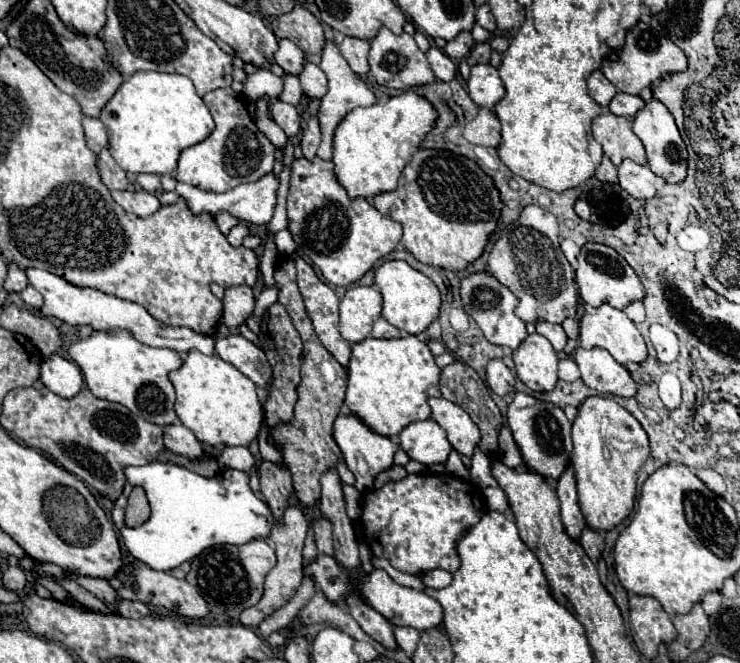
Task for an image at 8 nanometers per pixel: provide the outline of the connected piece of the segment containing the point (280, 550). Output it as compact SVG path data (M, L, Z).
M288 508L284 518L282 518L282 524L274 524L272 526L272 534L270 534L270 542L274 542L276 546L276 558L278 558L278 564L268 572L266 576L266 582L264 582L264 594L260 598L260 602L252 608L246 608L242 614L240 614L240 622L244 626L250 626L250 628L258 628L258 624L270 616L274 610L278 610L280 606L284 606L298 590L300 586L300 580L302 580L302 546L304 546L304 538L306 538L306 532L308 532L308 520L302 512L302 508Z

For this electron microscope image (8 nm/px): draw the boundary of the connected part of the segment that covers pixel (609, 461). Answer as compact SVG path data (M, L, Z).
M592 396L578 408L578 416L572 424L572 466L578 482L578 504L586 518L586 524L594 530L612 530L632 510L636 496L638 470L646 462L648 434L640 422L610 398Z

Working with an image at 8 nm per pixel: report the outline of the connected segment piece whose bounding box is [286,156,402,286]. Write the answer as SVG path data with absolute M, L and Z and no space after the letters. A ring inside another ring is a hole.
M318 156L316 158L312 158L312 160L308 160L308 158L294 158L292 160L292 166L290 166L290 194L288 194L288 200L286 200L286 212L288 212L288 230L290 230L290 234L292 234L292 238L294 238L294 242L296 242L296 246L312 260L312 264L316 264L318 268L320 268L320 272L322 272L322 276L330 282L330 284L336 284L336 286L350 286L350 284L354 284L356 280L360 280L380 258L384 258L384 256L388 256L394 248L396 248L396 244L400 242L400 238L402 238L402 226L398 224L398 222L394 222L392 218L388 218L388 216L384 216L384 214L380 214L366 198L350 198L350 196L346 196L346 190L344 190L344 186L336 180L336 174L334 174L334 164L330 162L330 160L320 160Z

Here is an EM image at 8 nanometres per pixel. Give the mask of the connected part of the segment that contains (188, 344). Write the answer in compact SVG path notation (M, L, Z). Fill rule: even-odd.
M28 268L28 282L36 288L42 296L44 296L44 306L42 306L42 314L48 318L58 318L70 326L82 326L82 324L90 324L94 330L112 330L112 328L126 328L134 334L136 340L148 344L148 346L156 346L156 348L170 348L176 352L188 352L192 348L200 350L202 354L214 354L214 340L208 334L198 334L190 328L176 328L176 326L166 326L162 322L158 322L154 316L148 314L148 310L136 302L128 302L116 296L108 296L100 290L92 290L92 288L78 288L68 284L64 278L50 274L46 270L38 270L38 268Z

